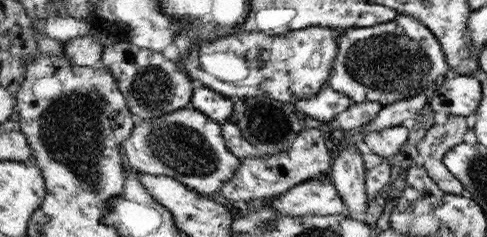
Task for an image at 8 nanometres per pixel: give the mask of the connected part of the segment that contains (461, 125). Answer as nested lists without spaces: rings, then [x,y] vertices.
[[[449,116],[444,124],[434,124],[417,145],[419,155],[424,158],[423,166],[427,174],[446,193],[465,194],[466,192],[463,182],[447,168],[445,160],[452,147],[464,143],[464,135],[468,130],[466,117]]]

